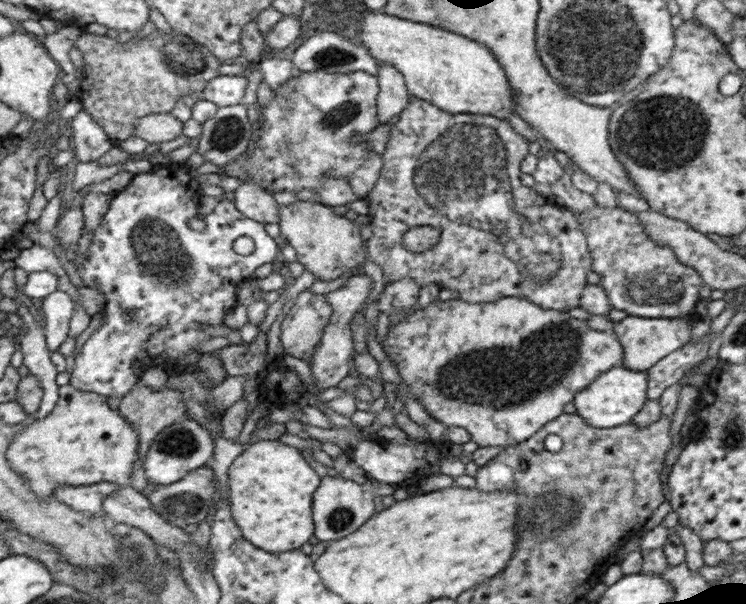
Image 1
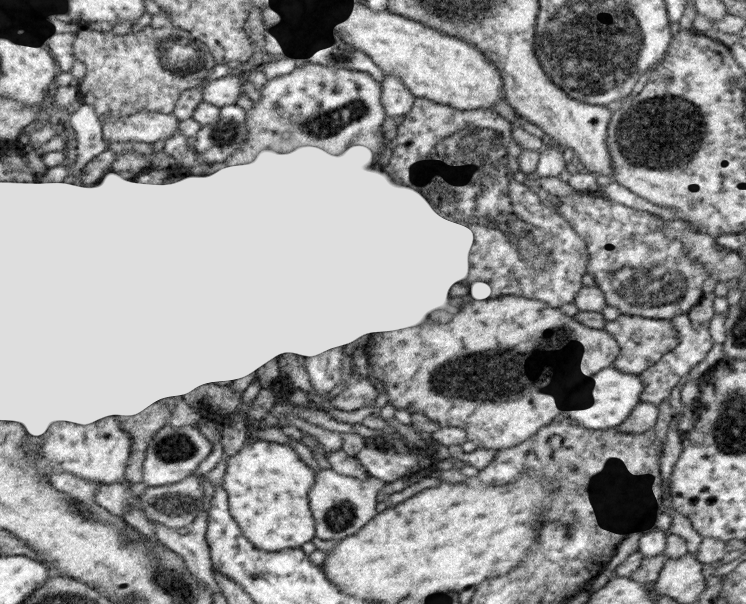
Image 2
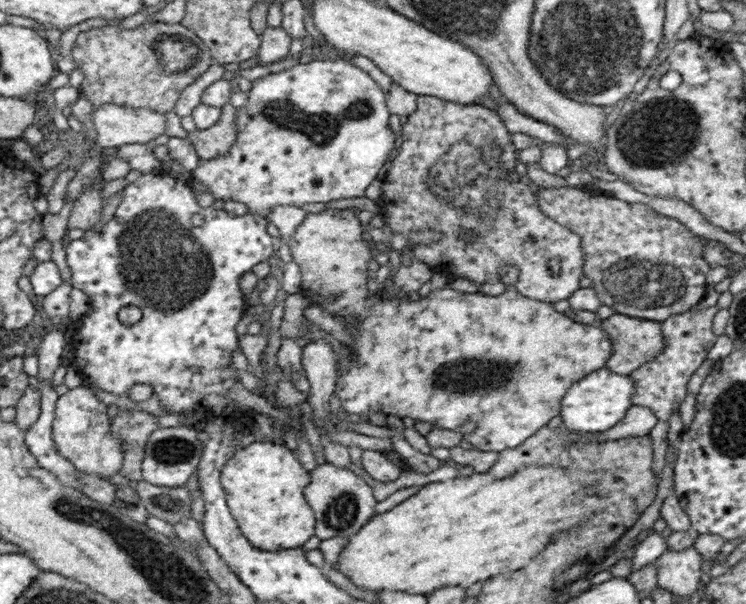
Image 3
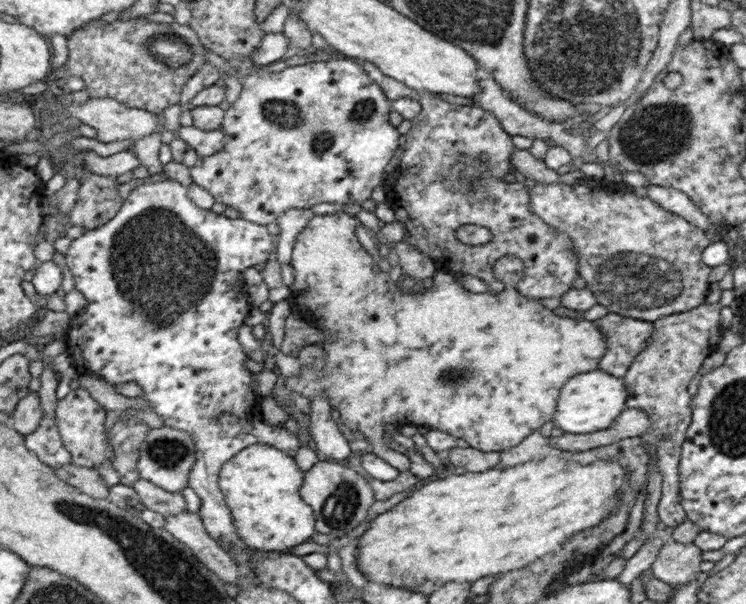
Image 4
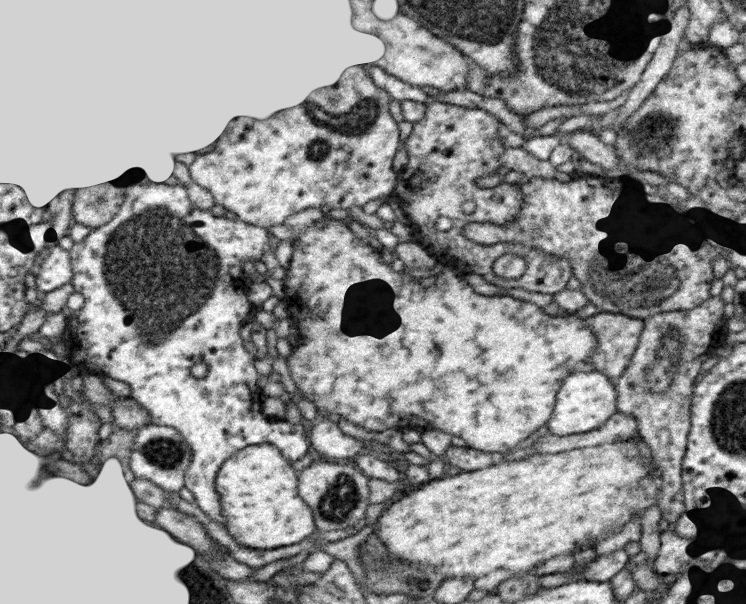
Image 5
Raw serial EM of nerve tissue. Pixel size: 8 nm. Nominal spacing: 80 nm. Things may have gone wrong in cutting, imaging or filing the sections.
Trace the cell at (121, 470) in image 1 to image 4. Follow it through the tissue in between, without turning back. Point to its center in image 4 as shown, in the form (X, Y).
(82, 421)

